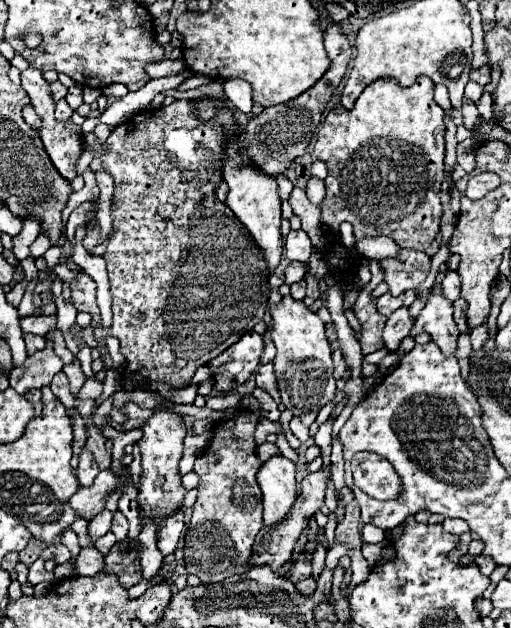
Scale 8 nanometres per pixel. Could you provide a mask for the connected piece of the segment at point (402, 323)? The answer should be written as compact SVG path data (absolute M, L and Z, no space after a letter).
M406 306L398 308L398 310L388 318L388 322L386 322L386 326L384 326L384 334L382 334L382 338L384 338L384 348L386 348L388 352L396 352L398 346L400 346L400 342L402 342L402 340L408 336L408 332L412 330L412 324L414 324L414 320L410 318L408 308L406 308Z

